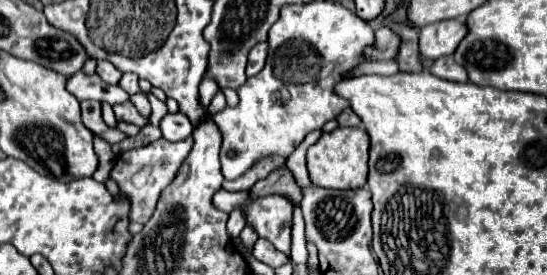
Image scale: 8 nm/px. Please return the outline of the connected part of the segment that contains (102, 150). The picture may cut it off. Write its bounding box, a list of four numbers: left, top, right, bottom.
[93,138,117,182]

